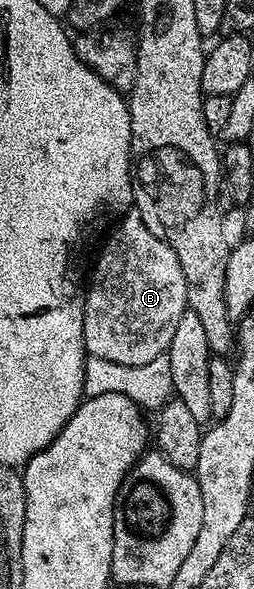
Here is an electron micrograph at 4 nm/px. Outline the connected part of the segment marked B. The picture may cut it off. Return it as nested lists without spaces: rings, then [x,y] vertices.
[[[127,212],[119,221],[85,290],[84,343],[91,357],[124,363],[124,367],[140,367],[169,350],[180,315],[188,311],[186,284],[174,249],[148,231],[139,213]]]

